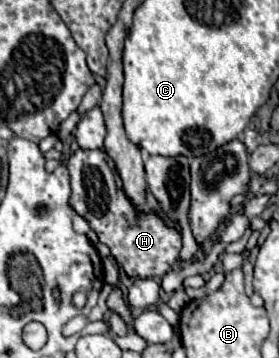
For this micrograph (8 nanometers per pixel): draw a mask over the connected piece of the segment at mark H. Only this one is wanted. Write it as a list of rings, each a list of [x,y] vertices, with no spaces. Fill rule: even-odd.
[[[77,150],[73,156],[69,156],[69,160],[67,160],[67,168],[69,168],[69,176],[71,176],[71,190],[73,190],[71,200],[69,200],[71,208],[73,208],[79,216],[83,216],[83,218],[89,222],[89,226],[97,232],[99,240],[101,240],[101,242],[105,242],[105,244],[109,246],[111,256],[121,264],[121,268],[127,272],[127,276],[131,276],[131,278],[163,278],[167,272],[171,272],[171,270],[175,268],[175,264],[177,264],[177,260],[179,260],[179,250],[181,250],[181,234],[179,234],[175,228],[165,226],[165,224],[163,224],[163,220],[161,220],[159,216],[155,216],[155,214],[141,214],[141,216],[137,216],[137,212],[133,210],[133,206],[131,206],[129,198],[125,198],[123,190],[117,186],[117,182],[115,182],[115,174],[113,174],[113,170],[109,168],[107,154],[105,154],[103,150]]]

